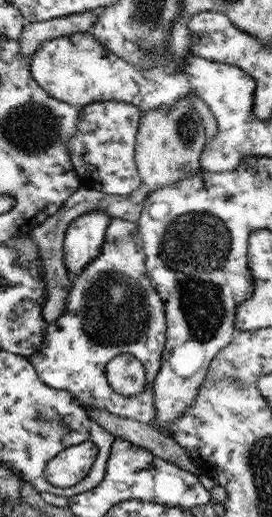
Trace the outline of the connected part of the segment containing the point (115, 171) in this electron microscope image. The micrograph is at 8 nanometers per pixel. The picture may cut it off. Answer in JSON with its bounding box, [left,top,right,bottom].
[69,102,143,196]

